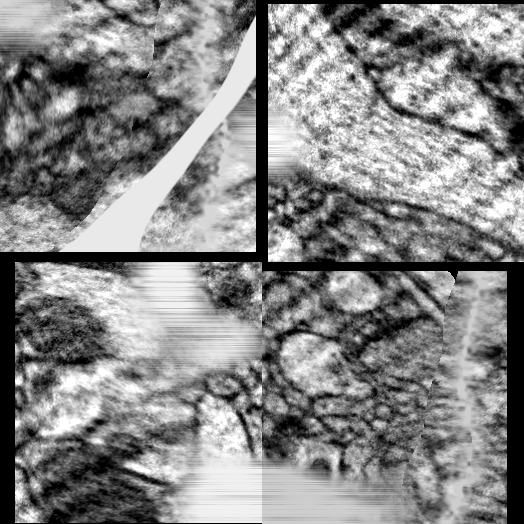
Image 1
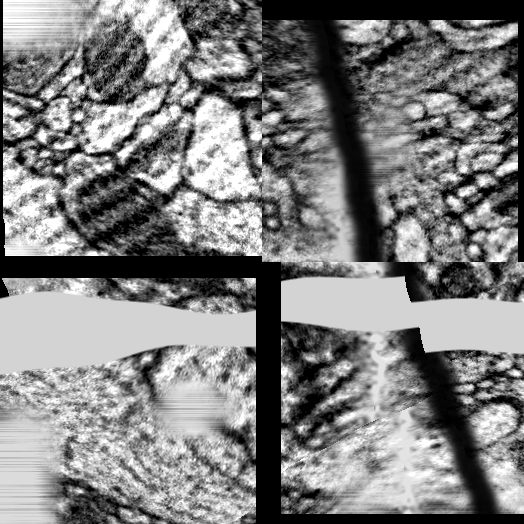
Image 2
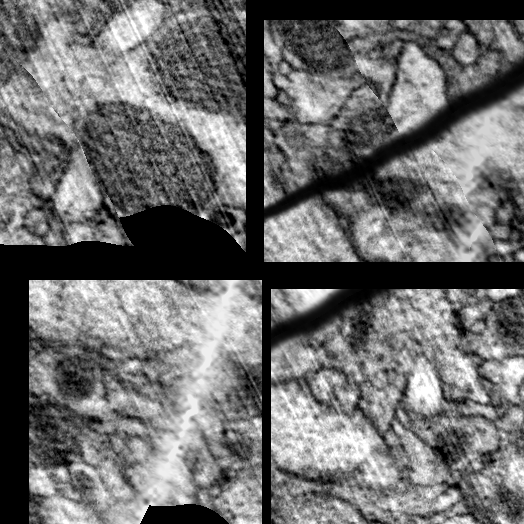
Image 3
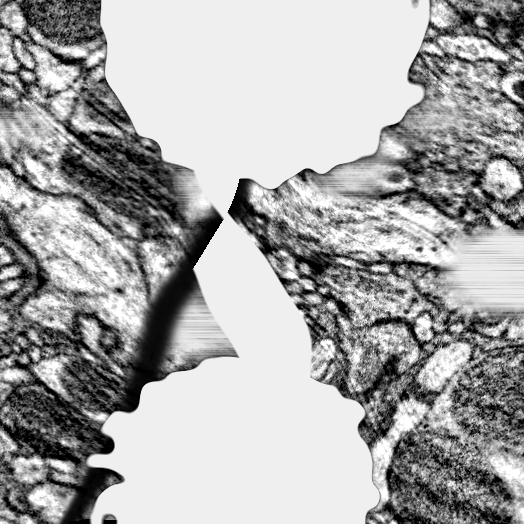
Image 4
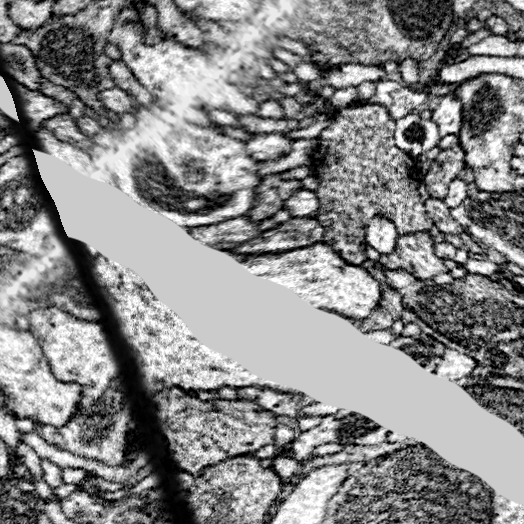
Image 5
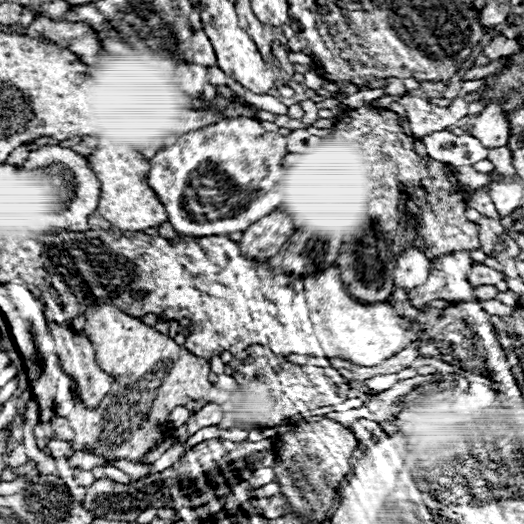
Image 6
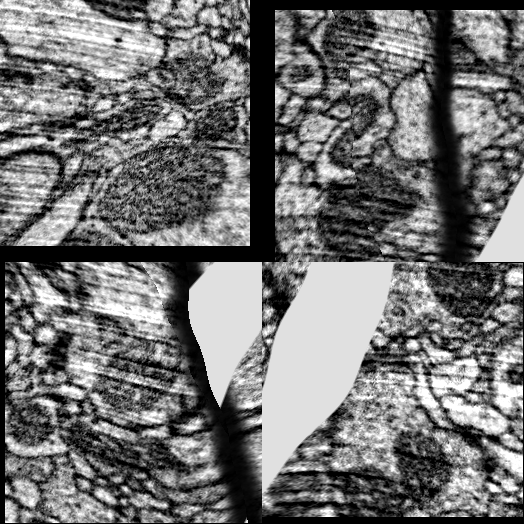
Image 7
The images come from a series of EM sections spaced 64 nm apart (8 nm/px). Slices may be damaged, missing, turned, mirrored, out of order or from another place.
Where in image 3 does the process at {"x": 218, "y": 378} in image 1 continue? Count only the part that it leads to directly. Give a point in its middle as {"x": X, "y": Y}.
{"x": 447, "y": 39}

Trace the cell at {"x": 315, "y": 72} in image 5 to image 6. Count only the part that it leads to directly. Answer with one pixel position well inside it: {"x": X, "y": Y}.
{"x": 313, "y": 80}

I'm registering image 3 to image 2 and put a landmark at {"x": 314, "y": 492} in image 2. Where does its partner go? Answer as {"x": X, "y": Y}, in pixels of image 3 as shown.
{"x": 245, "y": 372}

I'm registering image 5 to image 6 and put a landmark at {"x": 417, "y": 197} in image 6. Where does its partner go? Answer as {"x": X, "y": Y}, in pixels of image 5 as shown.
{"x": 385, "y": 188}

